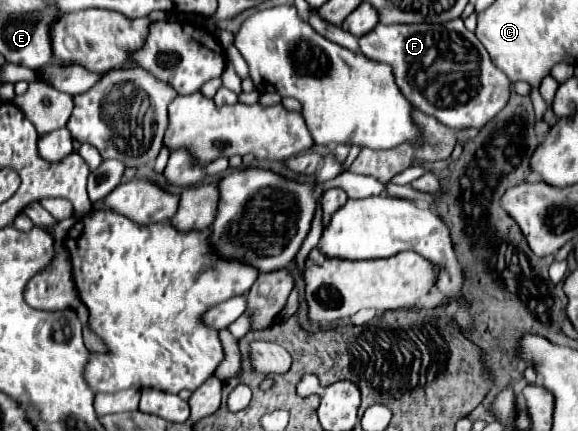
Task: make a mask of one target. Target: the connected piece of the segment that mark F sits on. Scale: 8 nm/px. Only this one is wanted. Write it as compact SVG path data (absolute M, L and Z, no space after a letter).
M461 18L445 22L445 24L419 24L419 26L385 26L377 24L369 34L359 38L361 52L375 62L385 62L395 70L395 82L399 82L399 90L403 90L405 98L423 114L437 118L441 124L459 130L463 126L483 128L489 120L493 120L509 102L511 82L505 78L501 70L497 70L485 46L477 40L473 32L469 32Z

